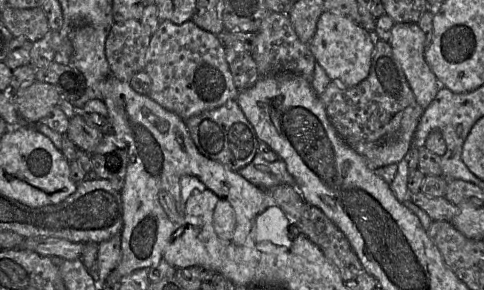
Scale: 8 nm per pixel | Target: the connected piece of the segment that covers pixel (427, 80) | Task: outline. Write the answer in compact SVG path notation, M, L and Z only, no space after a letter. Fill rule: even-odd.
M395 23L391 29L391 39L389 41L393 55L399 62L417 103L423 109L429 106L436 97L440 87L443 87L440 85L424 58L424 39L424 33L417 24Z

